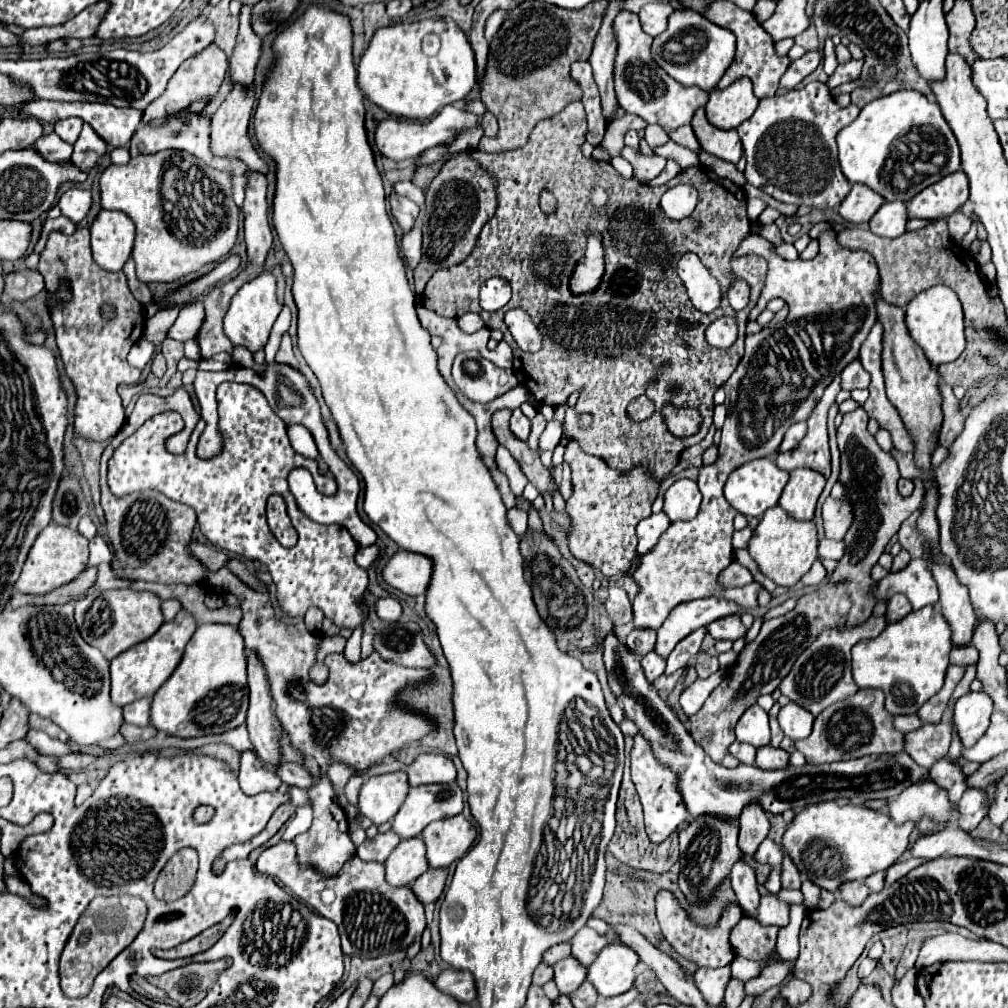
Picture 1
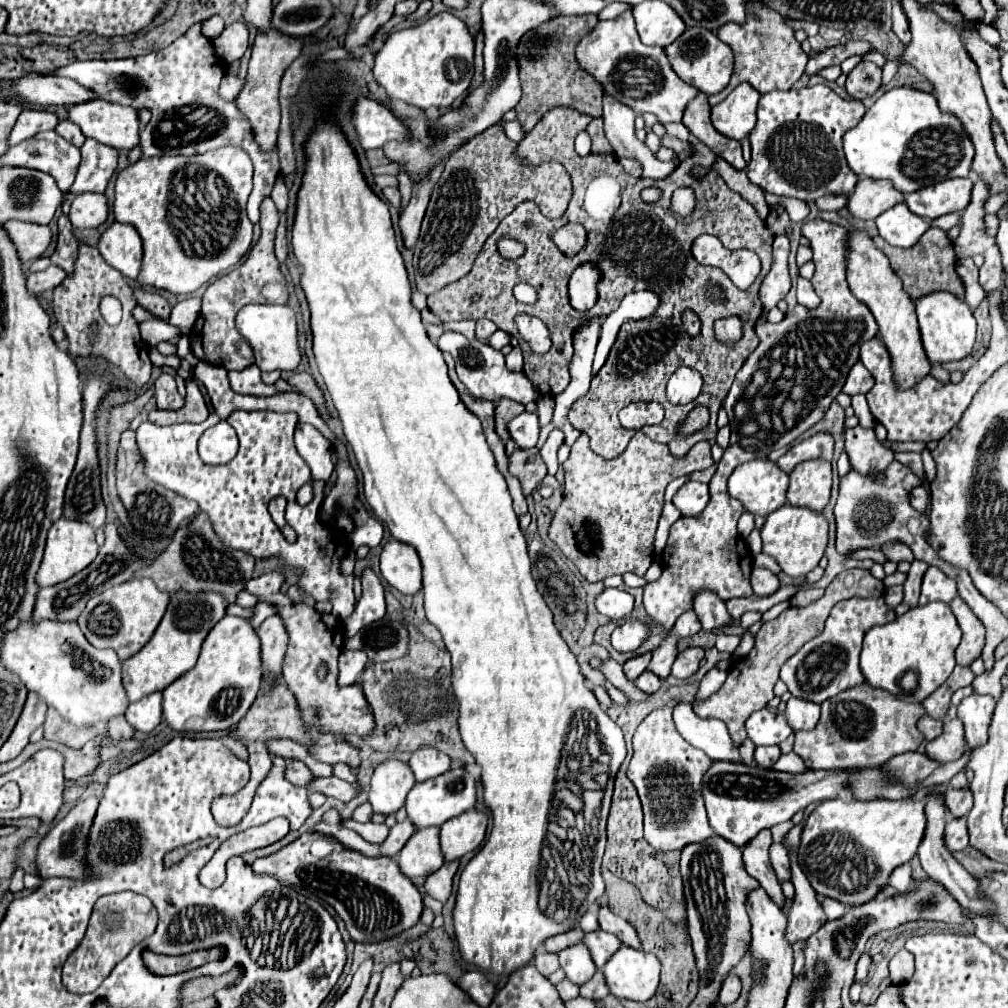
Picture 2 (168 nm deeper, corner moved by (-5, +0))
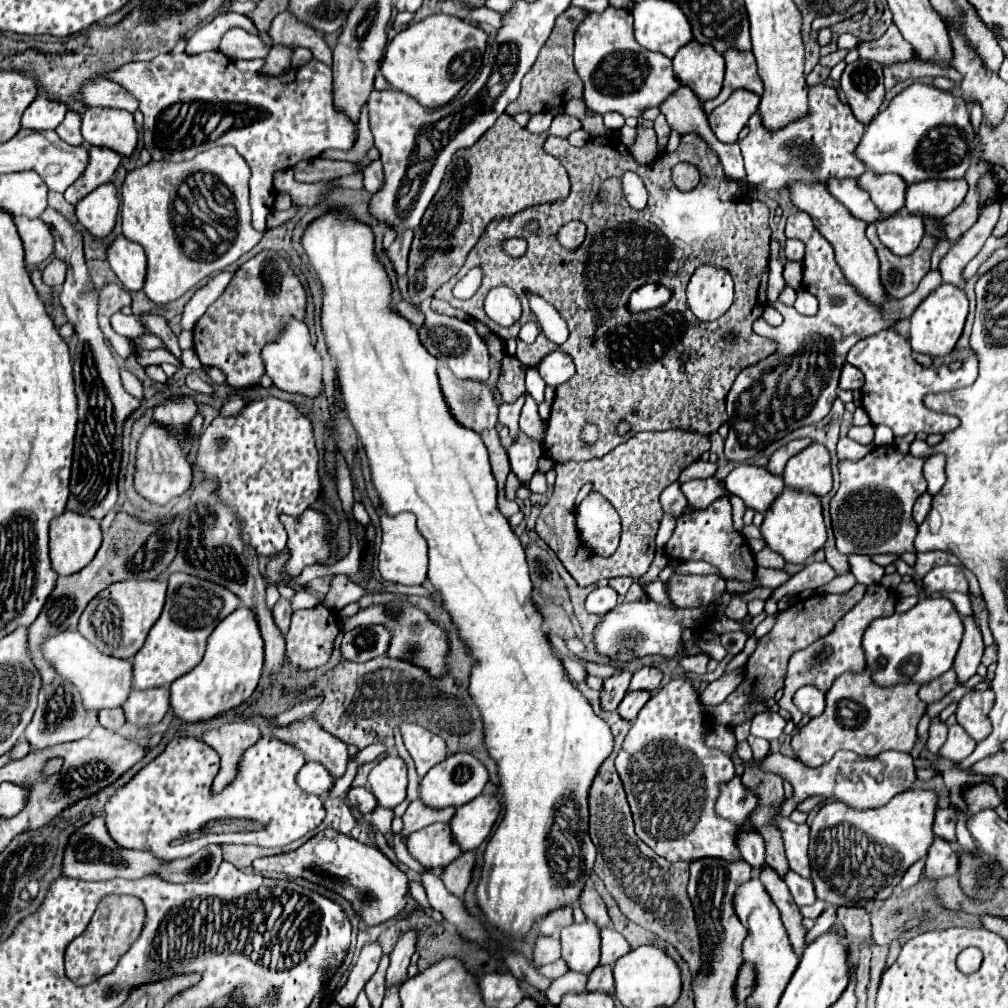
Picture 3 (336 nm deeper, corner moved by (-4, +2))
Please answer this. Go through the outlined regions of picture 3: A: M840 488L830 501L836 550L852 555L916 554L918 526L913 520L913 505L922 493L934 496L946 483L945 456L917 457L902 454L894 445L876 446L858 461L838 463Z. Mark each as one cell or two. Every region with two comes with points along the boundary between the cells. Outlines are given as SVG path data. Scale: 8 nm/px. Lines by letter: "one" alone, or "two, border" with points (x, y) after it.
A: two, border (926, 458), (922, 466), (922, 474), (926, 482), (927, 491)

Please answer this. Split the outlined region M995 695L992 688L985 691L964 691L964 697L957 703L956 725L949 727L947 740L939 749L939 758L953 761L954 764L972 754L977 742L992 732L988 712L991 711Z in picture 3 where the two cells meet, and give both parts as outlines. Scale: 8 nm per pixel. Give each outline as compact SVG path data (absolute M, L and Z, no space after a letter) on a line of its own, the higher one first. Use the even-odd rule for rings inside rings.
M992 688L985 691L964 691L964 697L957 703L956 718L966 733L976 742L980 742L992 732L988 712L991 711L995 695Z
M959 723L949 727L947 740L939 749L939 758L953 761L954 764L972 754L977 742L966 733Z

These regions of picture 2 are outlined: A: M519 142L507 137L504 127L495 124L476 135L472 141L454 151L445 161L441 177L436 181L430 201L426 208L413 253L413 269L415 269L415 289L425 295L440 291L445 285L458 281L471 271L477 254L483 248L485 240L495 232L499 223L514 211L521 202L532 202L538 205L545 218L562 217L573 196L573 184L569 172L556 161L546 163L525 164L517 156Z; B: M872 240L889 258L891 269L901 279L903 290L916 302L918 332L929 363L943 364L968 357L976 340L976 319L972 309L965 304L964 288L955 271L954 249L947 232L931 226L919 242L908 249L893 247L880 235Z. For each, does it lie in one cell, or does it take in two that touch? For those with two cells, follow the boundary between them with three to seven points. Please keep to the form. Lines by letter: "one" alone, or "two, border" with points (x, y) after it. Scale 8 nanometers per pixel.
A: one
B: two, border (962, 297), (952, 292), (935, 290), (928, 292), (915, 301)

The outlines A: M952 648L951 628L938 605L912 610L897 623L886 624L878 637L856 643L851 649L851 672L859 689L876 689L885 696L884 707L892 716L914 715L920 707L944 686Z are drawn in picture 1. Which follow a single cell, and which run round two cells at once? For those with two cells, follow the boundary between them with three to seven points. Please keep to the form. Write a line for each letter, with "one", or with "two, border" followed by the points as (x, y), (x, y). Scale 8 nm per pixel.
A: one

